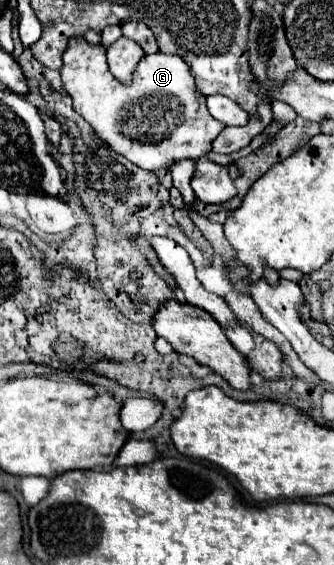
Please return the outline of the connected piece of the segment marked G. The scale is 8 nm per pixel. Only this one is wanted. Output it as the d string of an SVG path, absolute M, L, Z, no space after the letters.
M72 37L68 41L68 49L64 51L64 65L62 65L62 83L66 93L72 97L72 107L78 115L82 115L94 129L94 133L110 145L116 153L130 159L134 165L146 171L160 171L168 169L172 163L182 159L198 159L212 149L212 141L220 131L226 127L224 123L216 121L208 109L206 99L194 85L194 77L190 75L190 67L184 59L176 55L144 55L134 71L132 83L120 83L106 65L106 49L102 45L92 45L84 37Z

